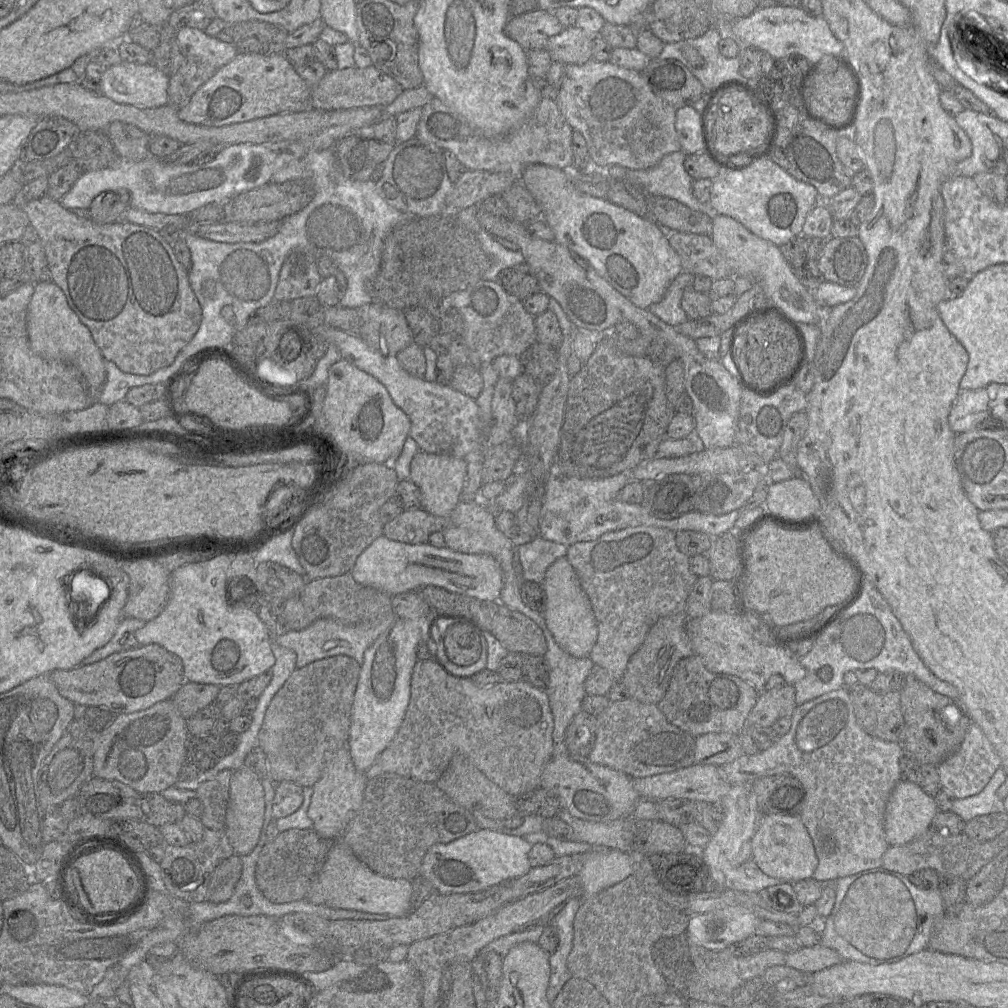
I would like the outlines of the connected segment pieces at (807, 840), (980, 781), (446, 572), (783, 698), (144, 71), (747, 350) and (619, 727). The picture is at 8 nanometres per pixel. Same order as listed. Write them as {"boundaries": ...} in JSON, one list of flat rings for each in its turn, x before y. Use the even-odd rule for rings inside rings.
{"boundaries":[[[798,814,761,815,752,838,751,859,768,876,789,882,811,878,818,865,812,839]],[[972,723,968,727,957,751,937,766,941,790,944,790,949,796,956,799,978,794,989,783,995,771,1000,766,1001,759,995,751,994,746,981,728,975,723]],[[383,535,359,555,351,575,355,582,389,595,418,592,427,586,435,586,477,600,499,601,503,587,500,565,490,555,459,553,429,543,406,544]],[[776,686,759,694,755,706,748,714,747,725,771,727,781,718,790,718,795,708,794,686]],[[123,61,108,67,100,84,102,94,116,103,151,109,168,105,169,80,152,63]],[[774,315,751,320,737,333,734,360,743,378,758,387,775,387,789,381,797,370,801,346,797,331]],[[628,698,610,704,597,715,594,746,587,756,592,763,625,773,631,779,668,773,695,764,696,737,672,725,656,704]]]}

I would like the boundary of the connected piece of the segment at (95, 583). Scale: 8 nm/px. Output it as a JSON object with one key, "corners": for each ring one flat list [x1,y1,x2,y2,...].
{"corners":[[78,570,73,577,77,577,77,596,75,597,81,605,96,605,97,615,102,604,110,596,110,587,99,576,89,570]]}

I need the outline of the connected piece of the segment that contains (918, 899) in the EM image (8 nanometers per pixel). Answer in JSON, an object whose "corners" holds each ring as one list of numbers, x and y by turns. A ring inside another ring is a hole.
{"corners":[[884,867,864,870,836,880,820,883,822,889,832,886,836,892,835,905,825,921,821,944,837,951,844,960,880,964,897,961,911,954,928,949,931,929,945,914,939,889,922,889,895,871]]}

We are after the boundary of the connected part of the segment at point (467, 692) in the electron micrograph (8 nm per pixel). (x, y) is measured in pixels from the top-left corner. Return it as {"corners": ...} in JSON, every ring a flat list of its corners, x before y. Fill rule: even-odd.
{"corners":[[435,659,418,660,412,671,410,699,402,724,393,741,378,756,373,765,365,772,365,775,370,780,383,774,393,773,420,782,435,783,448,768,453,756,455,754,464,754,492,782,511,796,517,798,539,788,543,769,553,756,553,728,554,721,548,694,545,690,532,686,526,680,521,679,515,682,500,681,494,685,477,686,470,678,457,677,448,673]]}

